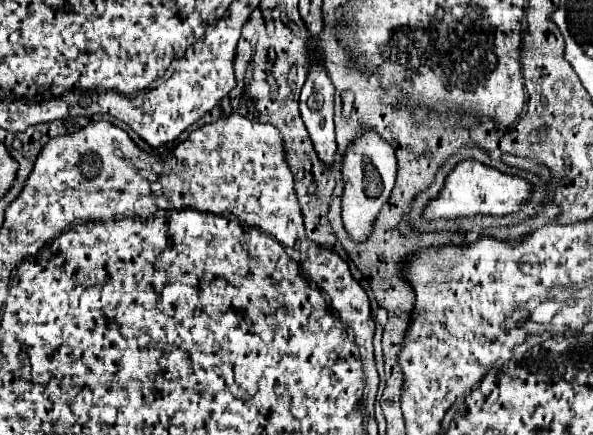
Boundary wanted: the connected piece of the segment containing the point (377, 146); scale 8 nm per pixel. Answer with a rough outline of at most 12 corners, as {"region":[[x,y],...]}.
{"region":[[362,129],[342,153],[342,219],[364,241],[390,197],[396,157]]}

